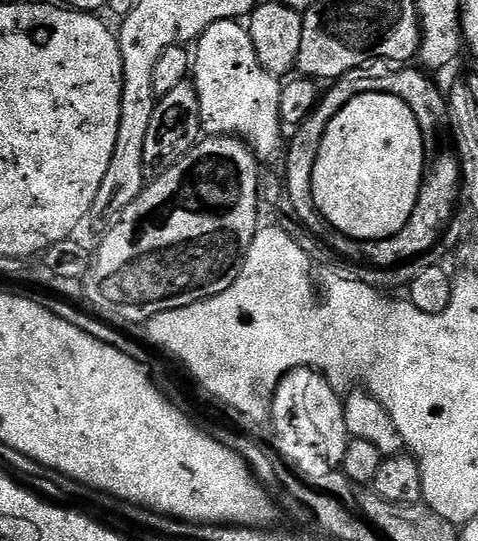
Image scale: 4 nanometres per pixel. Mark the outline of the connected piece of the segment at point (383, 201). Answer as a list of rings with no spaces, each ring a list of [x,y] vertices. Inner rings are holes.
[[[369,91],[357,95],[326,127],[322,144],[318,147],[315,171],[312,173],[312,193],[318,211],[340,233],[349,239],[373,241],[387,239],[395,235],[412,217],[418,194],[422,188],[422,180],[428,170],[426,159],[428,143],[422,137],[420,125],[400,97],[392,97],[388,93]]]

